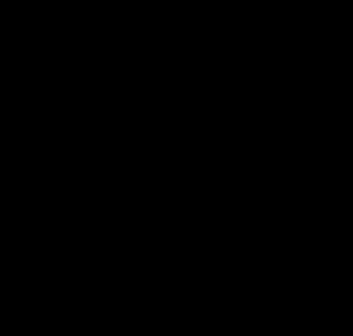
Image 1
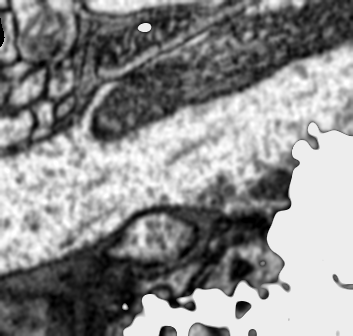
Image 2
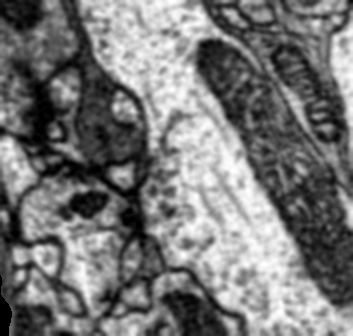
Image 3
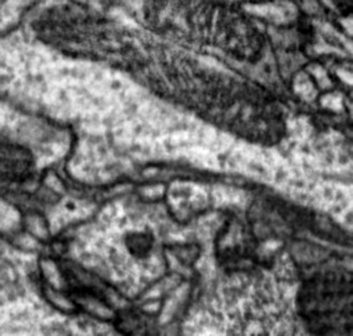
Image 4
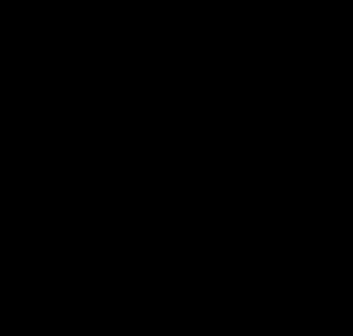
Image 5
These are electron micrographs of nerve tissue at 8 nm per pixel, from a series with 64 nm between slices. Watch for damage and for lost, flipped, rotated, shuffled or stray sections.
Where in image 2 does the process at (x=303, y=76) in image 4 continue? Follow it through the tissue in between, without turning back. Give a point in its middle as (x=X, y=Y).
(x=62, y=109)

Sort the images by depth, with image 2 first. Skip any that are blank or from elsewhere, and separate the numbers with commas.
2, 3, 4

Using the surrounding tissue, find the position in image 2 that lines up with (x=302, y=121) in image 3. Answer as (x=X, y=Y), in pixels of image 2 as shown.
(x=174, y=45)

